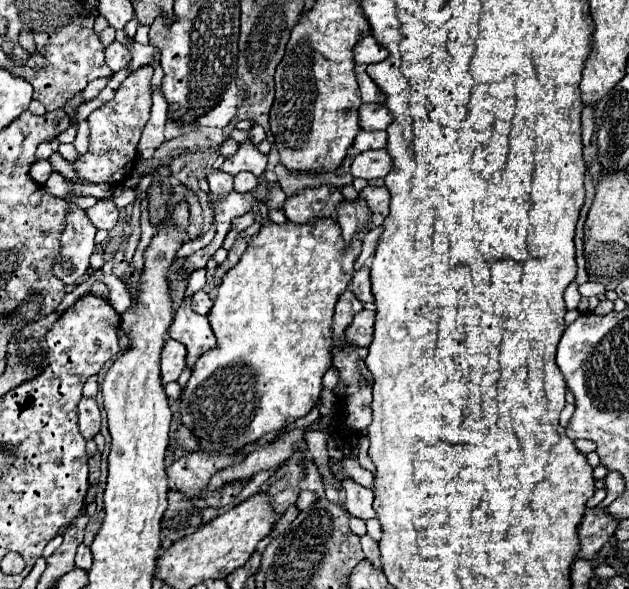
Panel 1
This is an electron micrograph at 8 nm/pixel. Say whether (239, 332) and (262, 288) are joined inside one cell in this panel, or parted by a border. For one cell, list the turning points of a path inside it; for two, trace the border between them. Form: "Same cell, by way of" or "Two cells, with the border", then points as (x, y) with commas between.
Same cell, by way of (239, 329)

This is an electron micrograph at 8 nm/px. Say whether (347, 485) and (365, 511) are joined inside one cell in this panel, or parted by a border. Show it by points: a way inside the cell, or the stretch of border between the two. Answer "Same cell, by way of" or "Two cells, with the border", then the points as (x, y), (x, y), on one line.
Same cell, by way of (359, 506)

